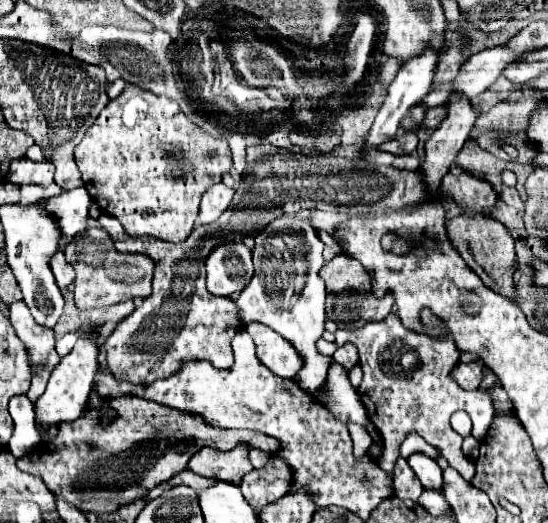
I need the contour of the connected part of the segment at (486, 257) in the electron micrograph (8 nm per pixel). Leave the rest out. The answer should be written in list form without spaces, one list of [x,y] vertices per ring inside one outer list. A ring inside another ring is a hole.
[[[462,214],[460,218],[452,218],[446,222],[448,236],[460,256],[466,260],[468,268],[480,276],[480,280],[490,286],[490,290],[502,294],[504,298],[518,300],[516,292],[516,272],[518,272],[518,260],[514,252],[514,240],[510,238],[508,230],[494,222],[492,218],[486,218],[484,214]]]

